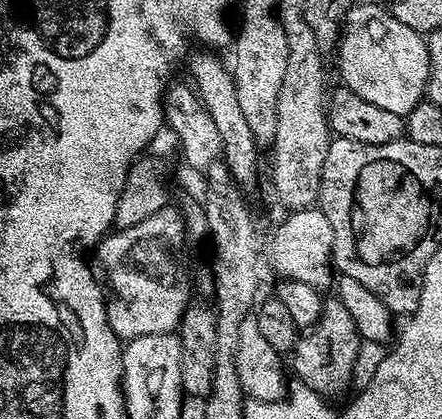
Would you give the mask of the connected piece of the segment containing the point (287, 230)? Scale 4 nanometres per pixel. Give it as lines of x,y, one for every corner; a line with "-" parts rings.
320,208
294,210
284,216
286,218
278,224
273,239
267,242
268,261
269,258
273,261
273,266
281,273
282,279
300,280
303,284
311,284
311,288
321,290
325,278
332,279
335,274
331,265
333,253
331,220
327,220
327,216

